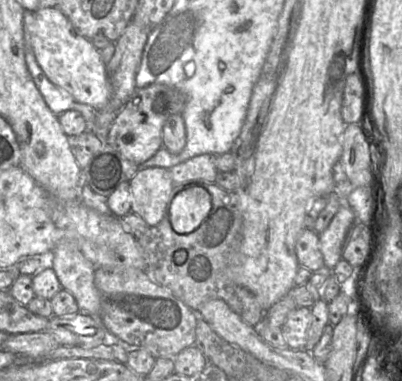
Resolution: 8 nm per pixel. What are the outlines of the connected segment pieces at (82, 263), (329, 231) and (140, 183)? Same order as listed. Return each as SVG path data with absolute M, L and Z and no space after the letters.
M60 240L52 253L52 268L62 289L73 295L80 312L98 318L101 295L94 284L95 266L83 256L74 241Z
M343 202L330 225L319 234L320 250L326 270L332 272L336 264L342 259L347 235L356 222L351 207Z
M139 169L130 185L131 212L140 216L148 226L157 225L167 212L174 186L169 169Z

